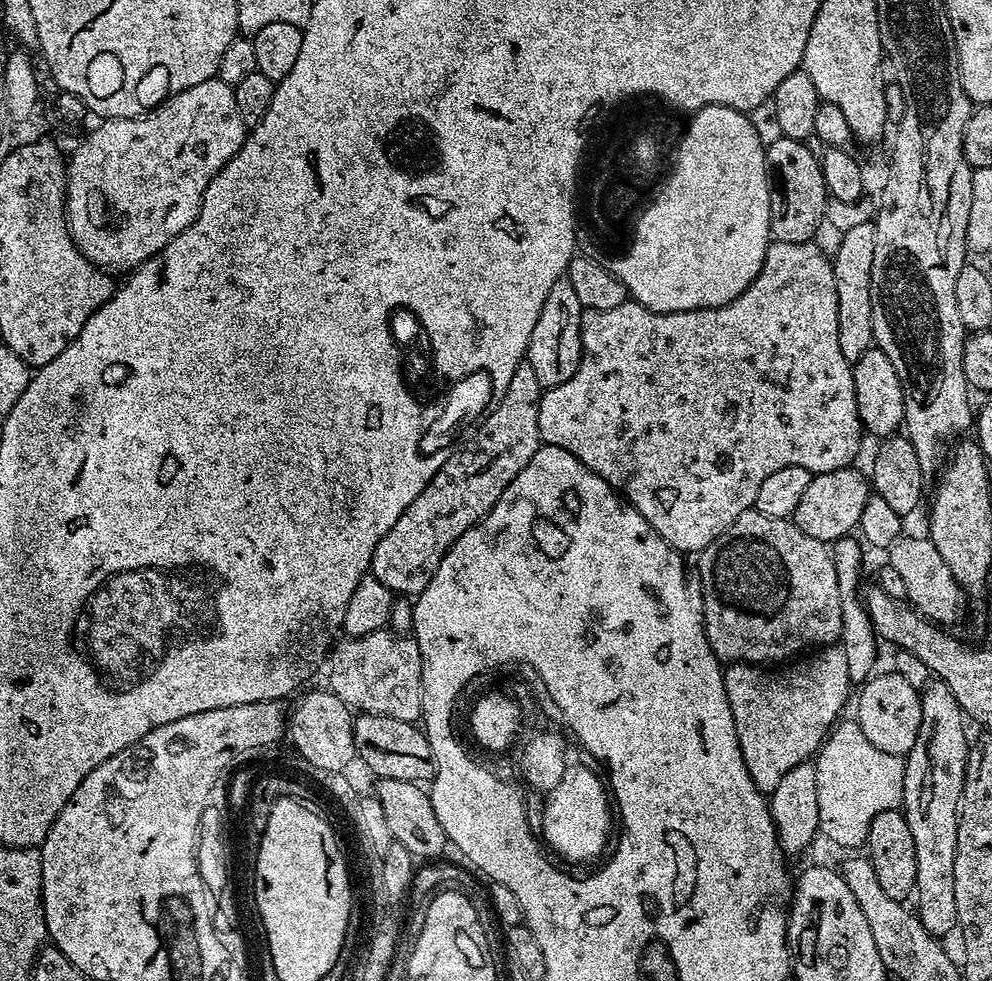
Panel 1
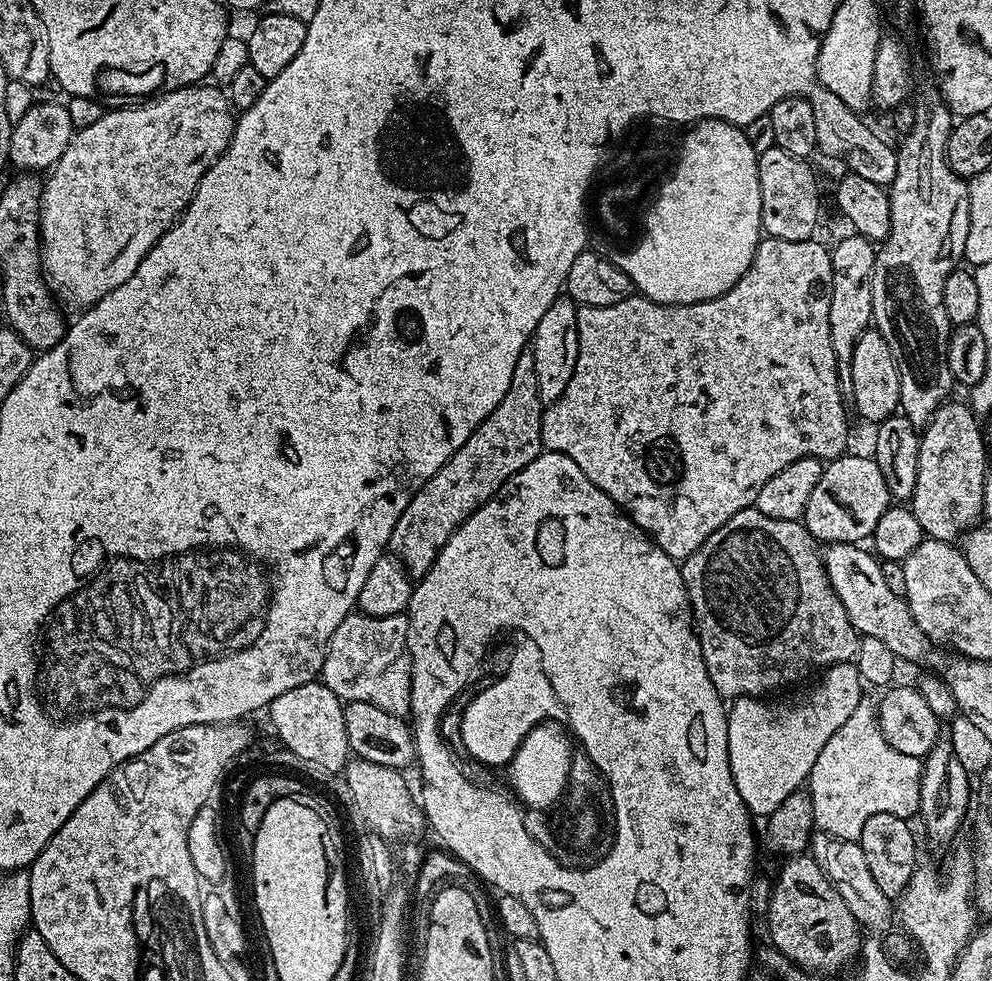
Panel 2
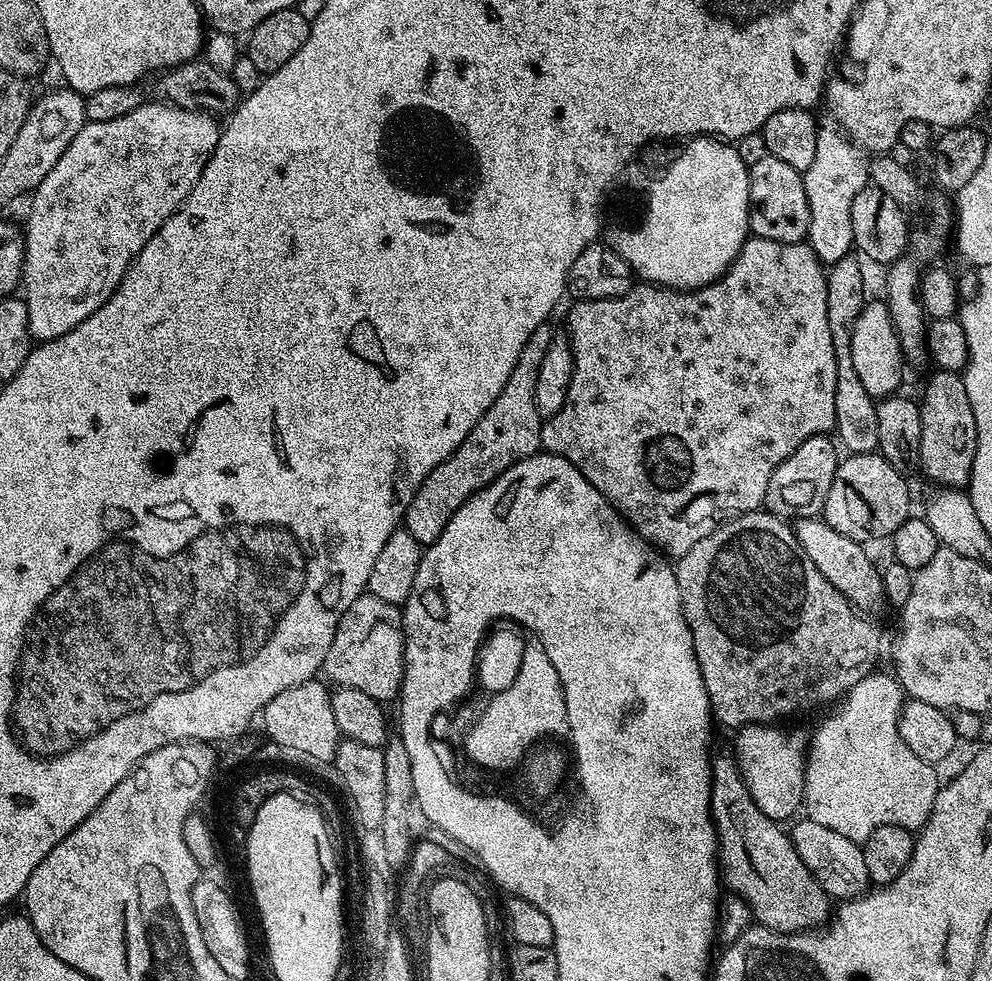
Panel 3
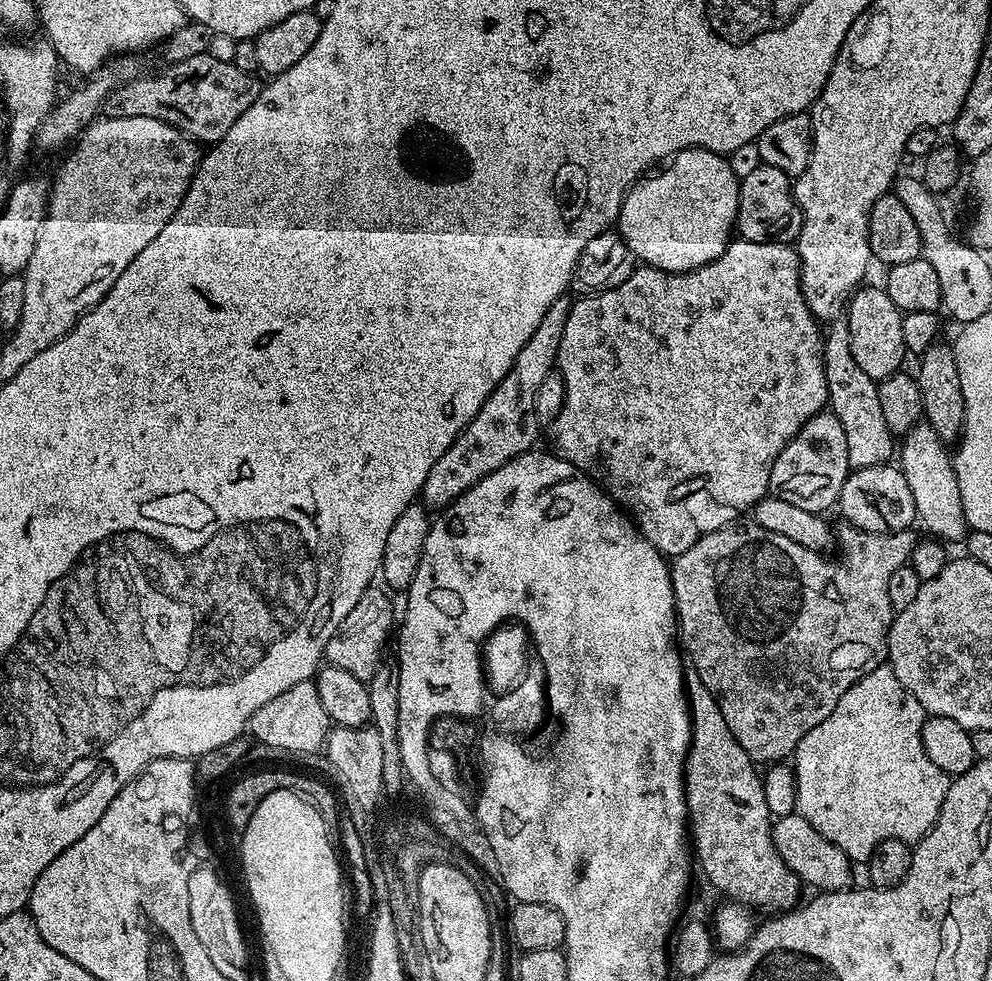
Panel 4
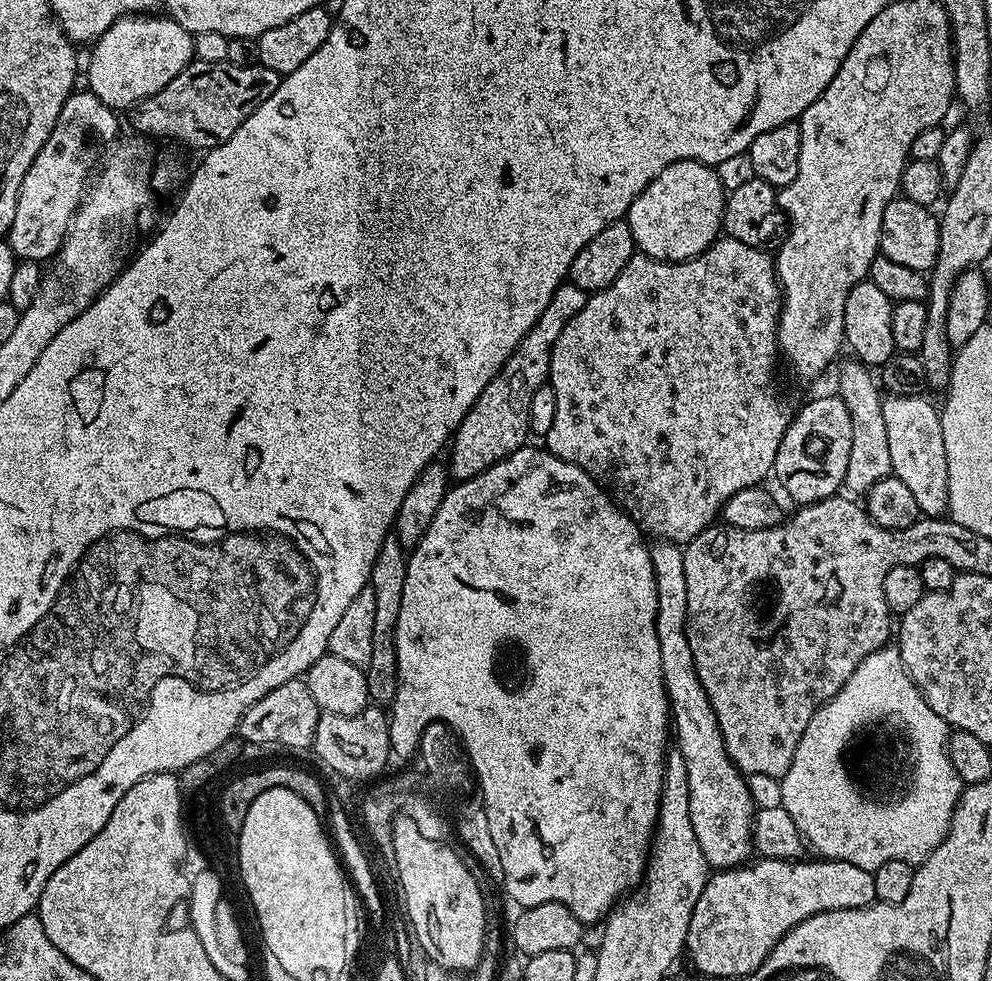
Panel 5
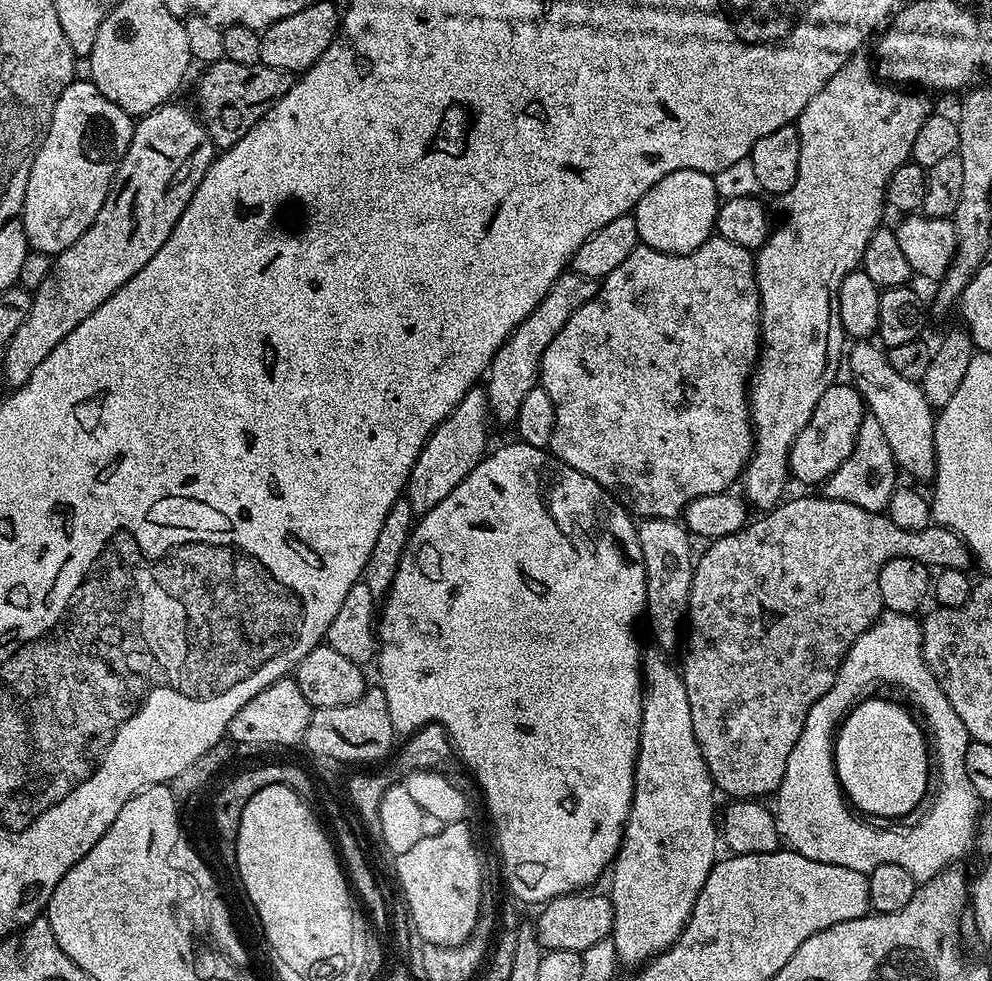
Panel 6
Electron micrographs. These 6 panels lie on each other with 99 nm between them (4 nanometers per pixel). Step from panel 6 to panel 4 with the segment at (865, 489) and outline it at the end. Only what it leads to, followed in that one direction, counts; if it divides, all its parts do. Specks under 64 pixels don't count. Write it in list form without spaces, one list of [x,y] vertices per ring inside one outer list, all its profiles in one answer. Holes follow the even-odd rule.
[[[837,318],[827,325],[824,338],[824,369],[828,383],[827,407],[842,422],[842,430],[846,430],[846,454],[849,469],[869,468],[879,464],[887,464],[893,459],[894,433],[886,426],[886,418],[882,415],[882,406],[878,402],[879,383],[865,374],[854,362],[854,354],[850,351],[850,330],[848,321]]]

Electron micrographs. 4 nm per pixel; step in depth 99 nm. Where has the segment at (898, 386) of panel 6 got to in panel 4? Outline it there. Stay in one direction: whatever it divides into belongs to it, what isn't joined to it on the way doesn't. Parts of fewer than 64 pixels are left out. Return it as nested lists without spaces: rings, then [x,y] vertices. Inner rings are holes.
[[[927,422],[915,424],[909,432],[903,433],[902,440],[904,445],[898,448],[898,467],[910,485],[918,524],[928,531],[925,533],[929,537],[941,542],[963,541],[970,529],[962,506],[962,494],[958,494],[956,466],[949,447],[938,438],[936,431]]]

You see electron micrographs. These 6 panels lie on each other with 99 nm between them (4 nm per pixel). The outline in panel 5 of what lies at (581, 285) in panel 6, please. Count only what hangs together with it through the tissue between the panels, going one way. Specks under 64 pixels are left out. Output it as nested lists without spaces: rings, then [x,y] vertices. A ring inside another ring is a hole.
[[[562,283],[554,290],[554,298],[546,305],[546,310],[538,317],[538,322],[530,326],[526,338],[518,342],[514,354],[510,354],[502,370],[478,394],[478,402],[462,418],[456,427],[456,435],[450,441],[450,451],[447,453],[446,467],[453,481],[469,480],[485,472],[490,466],[502,462],[514,450],[525,447],[527,436],[530,436],[530,398],[534,398],[534,390],[548,384],[550,358],[554,350],[554,342],[558,342],[558,334],[566,330],[566,322],[586,306],[589,293],[583,292],[578,286]]]

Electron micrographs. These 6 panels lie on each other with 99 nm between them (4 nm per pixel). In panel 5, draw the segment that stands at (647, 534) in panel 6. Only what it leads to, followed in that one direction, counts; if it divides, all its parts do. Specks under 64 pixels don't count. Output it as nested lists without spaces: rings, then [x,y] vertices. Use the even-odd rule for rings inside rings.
[[[656,540],[650,548],[650,562],[654,566],[654,584],[658,594],[656,633],[658,654],[662,660],[662,682],[674,721],[674,742],[686,762],[690,822],[694,825],[694,834],[702,846],[709,869],[739,868],[754,852],[752,792],[748,789],[749,781],[726,750],[714,706],[710,706],[710,698],[706,698],[706,690],[702,690],[702,682],[694,666],[694,654],[690,654],[686,634],[684,549],[669,540]]]

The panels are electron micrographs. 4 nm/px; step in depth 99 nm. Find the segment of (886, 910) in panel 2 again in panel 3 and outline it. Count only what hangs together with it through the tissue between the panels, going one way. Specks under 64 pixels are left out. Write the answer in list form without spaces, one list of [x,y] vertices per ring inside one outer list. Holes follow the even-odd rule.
[[[807,818],[800,819],[797,819],[791,825],[793,828],[790,828],[792,845],[794,850],[798,850],[798,858],[806,862],[806,870],[814,874],[822,890],[840,902],[851,900],[853,896],[862,896],[869,891],[870,881],[866,874],[863,847],[850,838],[842,838],[842,834],[829,830],[827,826]]]

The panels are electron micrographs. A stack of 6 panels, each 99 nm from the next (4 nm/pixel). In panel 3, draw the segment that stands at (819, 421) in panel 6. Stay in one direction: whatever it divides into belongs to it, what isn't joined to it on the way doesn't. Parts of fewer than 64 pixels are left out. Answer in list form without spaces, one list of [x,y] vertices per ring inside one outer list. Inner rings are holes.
[[[828,434],[806,438],[806,442],[802,442],[802,446],[798,446],[798,450],[794,450],[794,454],[790,454],[790,458],[786,458],[786,462],[782,462],[774,474],[770,474],[764,499],[767,511],[781,518],[819,517],[823,513],[826,494],[830,494],[830,482],[834,482],[838,463],[837,445],[834,440],[832,445],[831,439],[833,437]]]

